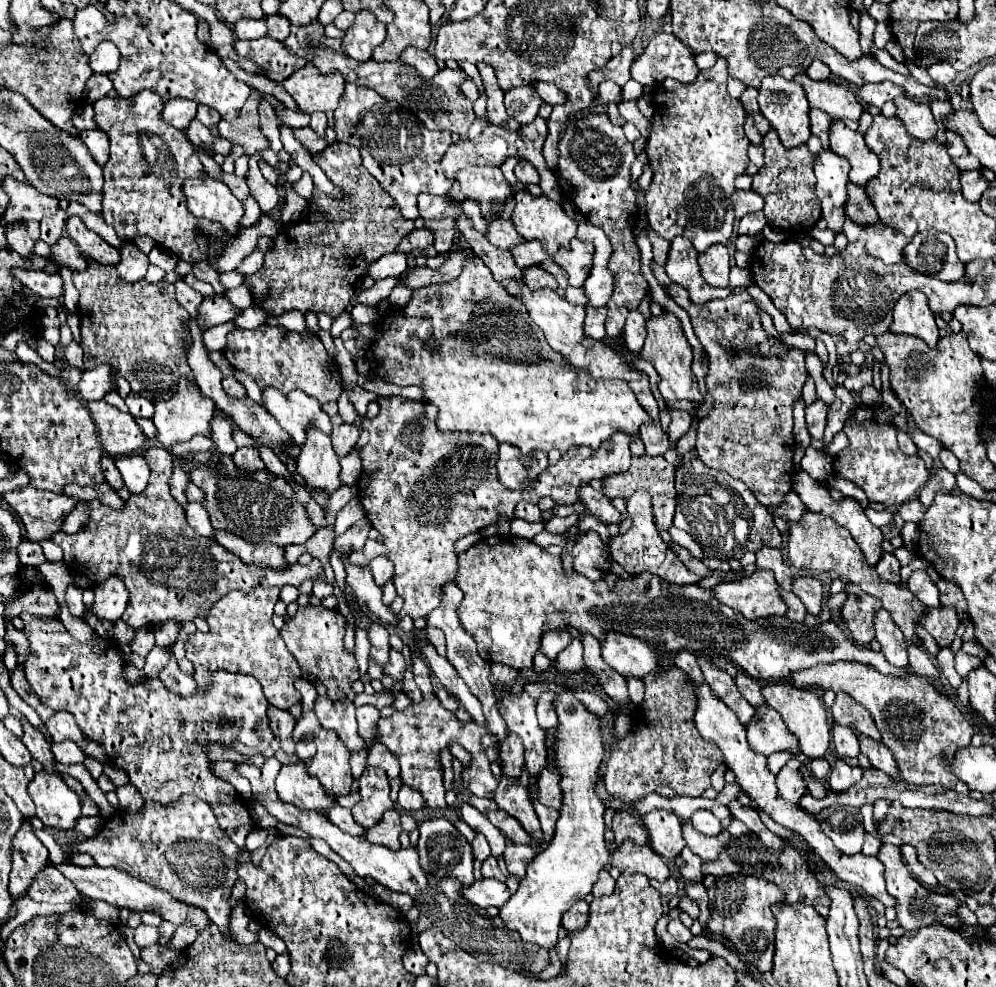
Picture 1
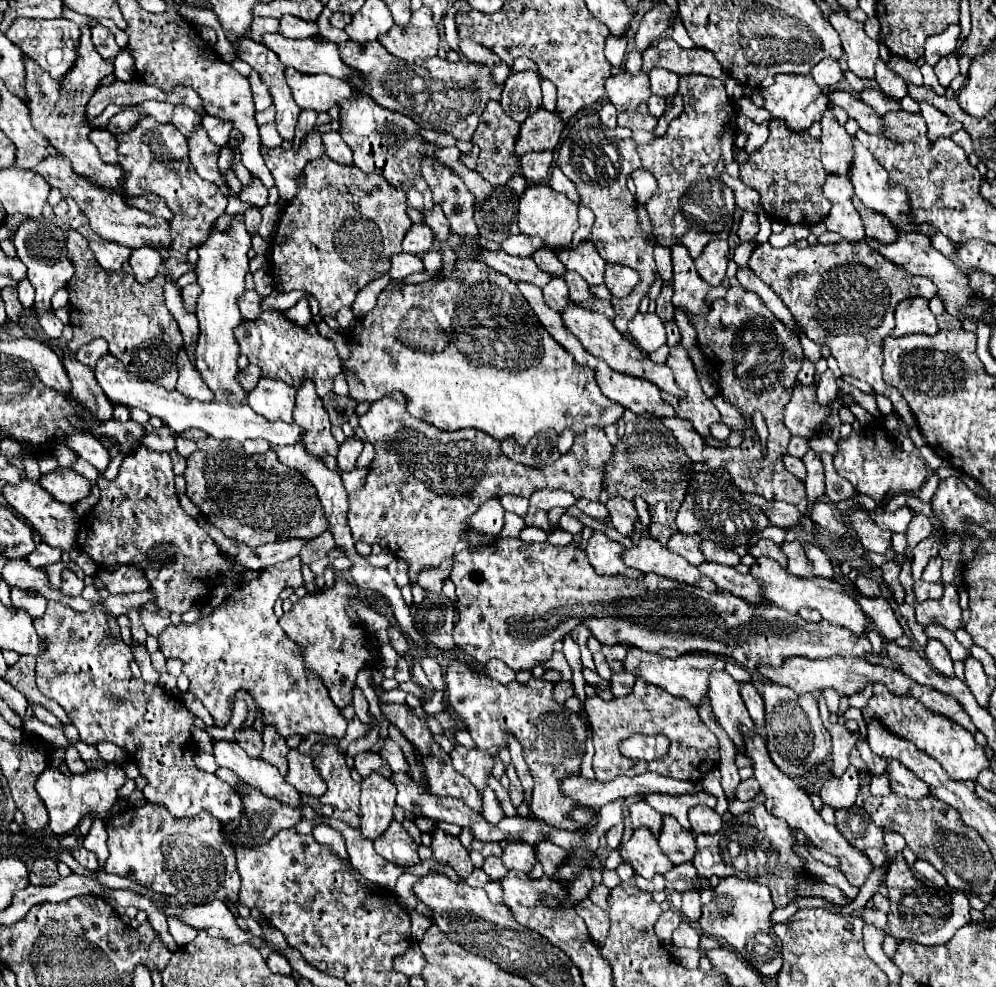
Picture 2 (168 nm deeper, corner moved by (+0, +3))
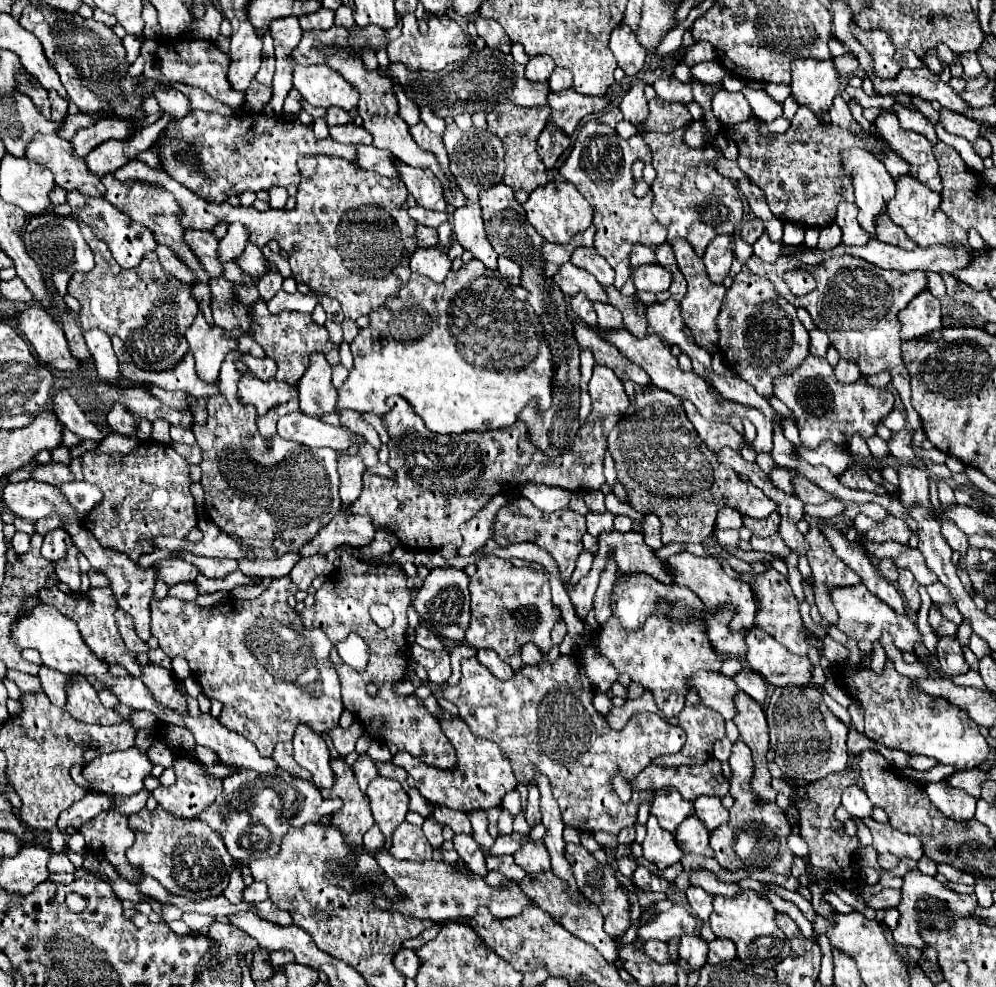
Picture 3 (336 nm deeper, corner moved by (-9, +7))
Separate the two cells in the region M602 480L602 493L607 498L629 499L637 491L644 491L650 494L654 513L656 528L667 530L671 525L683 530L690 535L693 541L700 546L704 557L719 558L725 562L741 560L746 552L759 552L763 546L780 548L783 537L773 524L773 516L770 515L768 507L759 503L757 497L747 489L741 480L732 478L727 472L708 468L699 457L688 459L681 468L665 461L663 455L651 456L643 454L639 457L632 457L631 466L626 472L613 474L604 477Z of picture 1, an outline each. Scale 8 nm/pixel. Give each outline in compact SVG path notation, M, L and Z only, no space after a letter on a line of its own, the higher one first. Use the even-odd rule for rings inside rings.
M643 454L639 457L632 457L631 466L626 472L613 474L604 477L602 480L602 493L607 498L629 499L637 491L644 491L650 494L654 513L656 528L667 530L673 523L676 509L676 490L675 490L676 467L665 461L663 455L651 456Z
M699 457L688 459L675 474L676 509L672 525L690 535L700 546L704 557L719 558L725 562L741 560L746 552L759 552L763 546L780 548L783 537L773 524L773 516L768 507L759 503L757 497L747 489L741 480L732 478L727 472L708 468Z

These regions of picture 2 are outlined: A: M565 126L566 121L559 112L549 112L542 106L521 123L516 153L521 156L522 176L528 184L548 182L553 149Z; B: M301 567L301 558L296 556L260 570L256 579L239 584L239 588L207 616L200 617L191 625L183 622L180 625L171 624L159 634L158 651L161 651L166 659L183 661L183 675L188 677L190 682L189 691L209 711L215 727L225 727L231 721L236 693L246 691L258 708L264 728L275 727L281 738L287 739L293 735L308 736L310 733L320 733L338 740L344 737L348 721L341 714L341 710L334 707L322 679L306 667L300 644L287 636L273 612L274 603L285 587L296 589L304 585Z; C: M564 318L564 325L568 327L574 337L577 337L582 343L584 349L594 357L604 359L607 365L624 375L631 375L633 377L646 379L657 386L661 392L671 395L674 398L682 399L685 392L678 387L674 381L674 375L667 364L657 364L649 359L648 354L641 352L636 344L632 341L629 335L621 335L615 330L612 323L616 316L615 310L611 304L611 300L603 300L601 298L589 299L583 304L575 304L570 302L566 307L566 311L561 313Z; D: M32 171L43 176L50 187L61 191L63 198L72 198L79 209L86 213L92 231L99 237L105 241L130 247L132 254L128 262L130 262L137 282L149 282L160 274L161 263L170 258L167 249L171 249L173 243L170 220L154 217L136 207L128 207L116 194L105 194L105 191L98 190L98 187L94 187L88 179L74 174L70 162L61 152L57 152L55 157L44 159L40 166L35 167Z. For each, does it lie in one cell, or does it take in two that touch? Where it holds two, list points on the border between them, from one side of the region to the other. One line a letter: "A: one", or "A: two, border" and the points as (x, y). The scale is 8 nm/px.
A: two, border (552, 151), (530, 150), (521, 156)
B: one
C: two, border (581, 306), (603, 313), (611, 320)
D: two, border (132, 250), (140, 246), (151, 245), (164, 259)

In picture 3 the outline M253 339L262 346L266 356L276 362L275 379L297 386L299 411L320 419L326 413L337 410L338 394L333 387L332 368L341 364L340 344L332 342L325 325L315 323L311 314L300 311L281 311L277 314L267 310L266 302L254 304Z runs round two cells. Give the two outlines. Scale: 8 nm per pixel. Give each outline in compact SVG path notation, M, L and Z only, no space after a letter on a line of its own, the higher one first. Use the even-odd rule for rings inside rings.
M266 302L254 304L253 315L253 339L262 346L266 356L276 362L277 373L275 379L297 386L301 377L308 370L310 356L321 353L326 358L331 368L341 364L340 344L332 342L325 325L315 323L311 314L300 311L281 311L277 314L267 310Z
M321 353L310 356L309 367L297 383L299 411L320 419L326 413L337 410L338 394L333 387L332 368Z

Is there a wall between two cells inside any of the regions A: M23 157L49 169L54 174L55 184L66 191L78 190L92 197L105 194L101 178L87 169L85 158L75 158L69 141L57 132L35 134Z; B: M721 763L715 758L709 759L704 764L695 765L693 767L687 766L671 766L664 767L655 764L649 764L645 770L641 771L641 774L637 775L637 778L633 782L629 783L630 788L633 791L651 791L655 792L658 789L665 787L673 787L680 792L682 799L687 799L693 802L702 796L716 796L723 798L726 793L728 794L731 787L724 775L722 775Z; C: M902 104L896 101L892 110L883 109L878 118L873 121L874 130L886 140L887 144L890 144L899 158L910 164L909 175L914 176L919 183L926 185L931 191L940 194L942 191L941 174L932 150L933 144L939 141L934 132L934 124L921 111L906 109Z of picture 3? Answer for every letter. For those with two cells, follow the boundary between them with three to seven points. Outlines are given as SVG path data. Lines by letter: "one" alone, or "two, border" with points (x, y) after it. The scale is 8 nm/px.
A: one
B: one
C: two, border (890, 110), (903, 127), (923, 134), (932, 144)

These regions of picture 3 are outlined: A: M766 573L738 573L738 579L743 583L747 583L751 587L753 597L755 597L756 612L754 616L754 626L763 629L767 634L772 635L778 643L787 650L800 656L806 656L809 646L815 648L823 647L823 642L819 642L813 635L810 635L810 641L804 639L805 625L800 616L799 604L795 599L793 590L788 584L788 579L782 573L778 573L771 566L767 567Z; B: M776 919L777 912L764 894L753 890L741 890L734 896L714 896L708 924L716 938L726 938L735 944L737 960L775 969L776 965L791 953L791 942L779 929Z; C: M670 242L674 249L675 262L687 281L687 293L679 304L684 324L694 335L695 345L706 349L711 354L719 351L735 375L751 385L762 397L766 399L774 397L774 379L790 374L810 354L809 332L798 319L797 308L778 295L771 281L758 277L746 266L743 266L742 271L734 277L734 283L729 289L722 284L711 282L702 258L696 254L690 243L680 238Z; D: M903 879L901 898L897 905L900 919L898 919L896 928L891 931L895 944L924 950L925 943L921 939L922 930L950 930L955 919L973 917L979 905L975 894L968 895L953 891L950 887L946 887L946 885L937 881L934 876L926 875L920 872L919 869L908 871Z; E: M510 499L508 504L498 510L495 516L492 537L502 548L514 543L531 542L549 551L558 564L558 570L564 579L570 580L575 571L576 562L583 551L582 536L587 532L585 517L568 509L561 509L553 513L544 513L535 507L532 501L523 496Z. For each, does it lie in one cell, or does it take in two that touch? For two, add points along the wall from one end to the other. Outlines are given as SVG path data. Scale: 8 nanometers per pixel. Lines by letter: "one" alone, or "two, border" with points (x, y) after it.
A: one
B: one
C: two, border (727, 289), (715, 319), (718, 334), (716, 341), (718, 350)
D: one
E: one

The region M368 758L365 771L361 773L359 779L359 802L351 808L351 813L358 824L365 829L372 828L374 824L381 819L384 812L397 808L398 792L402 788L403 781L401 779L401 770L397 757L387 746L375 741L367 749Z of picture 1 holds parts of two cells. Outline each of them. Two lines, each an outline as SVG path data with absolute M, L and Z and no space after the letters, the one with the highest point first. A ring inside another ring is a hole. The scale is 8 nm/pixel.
M377 741L370 745L367 751L367 765L385 770L390 783L390 799L397 804L398 792L403 785L397 757L395 757L395 754L393 754L387 746L380 744Z
M368 766L359 779L359 802L351 808L358 824L365 829L372 828L384 812L397 808L390 799L390 783L385 770Z

